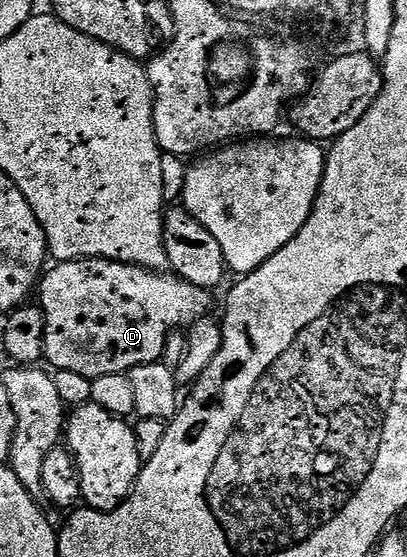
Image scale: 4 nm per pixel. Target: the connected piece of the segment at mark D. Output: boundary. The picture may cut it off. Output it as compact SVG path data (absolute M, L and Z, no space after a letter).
M74 259L68 263L55 263L52 268L52 271L50 268L46 272L45 278L41 283L41 292L43 291L41 310L47 320L43 354L46 362L51 362L56 372L69 370L72 373L79 373L82 377L92 380L97 377L105 377L109 373L121 373L125 375L130 373L134 367L140 367L146 363L160 362L164 351L169 346L169 340L172 338L172 336L170 337L171 327L191 327L198 319L205 318L207 310L211 307L211 297L213 297L211 291L201 289L197 285L191 285L171 273L149 271L145 267L134 267L128 263L118 263L117 261L109 261L108 259Z

